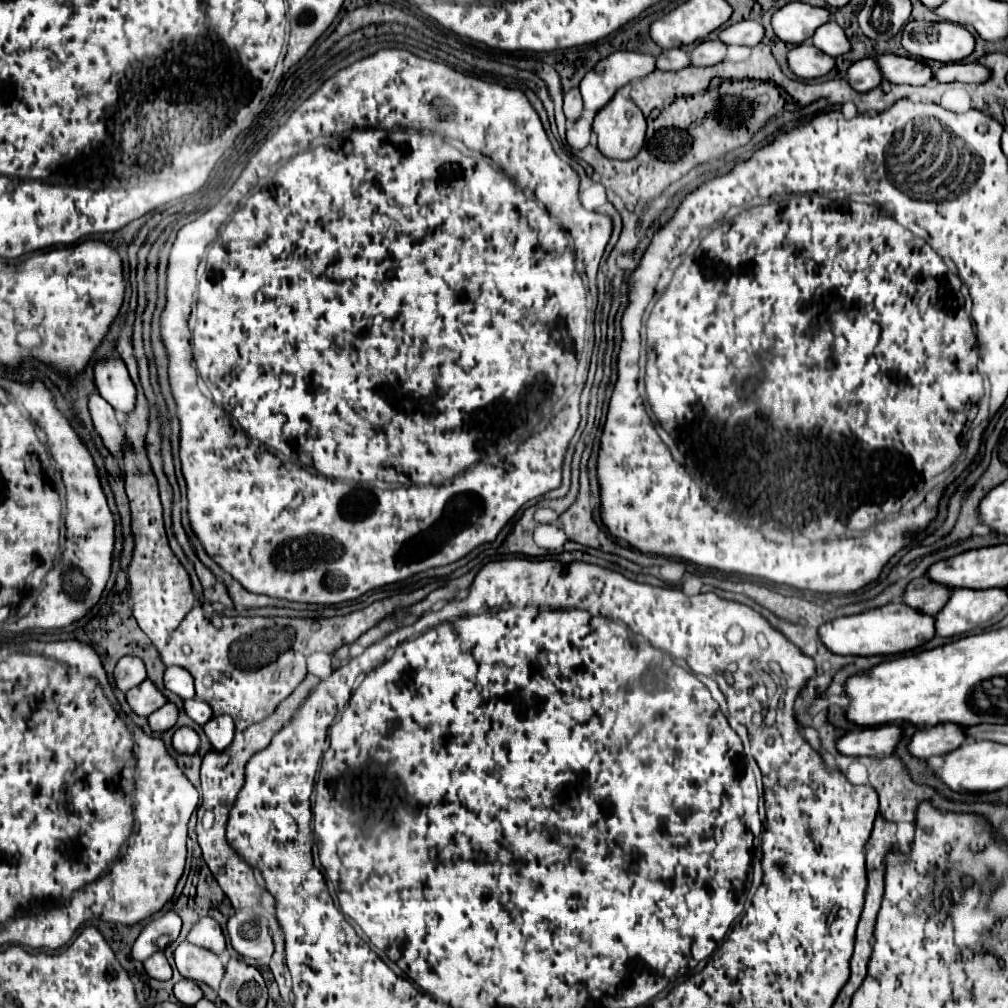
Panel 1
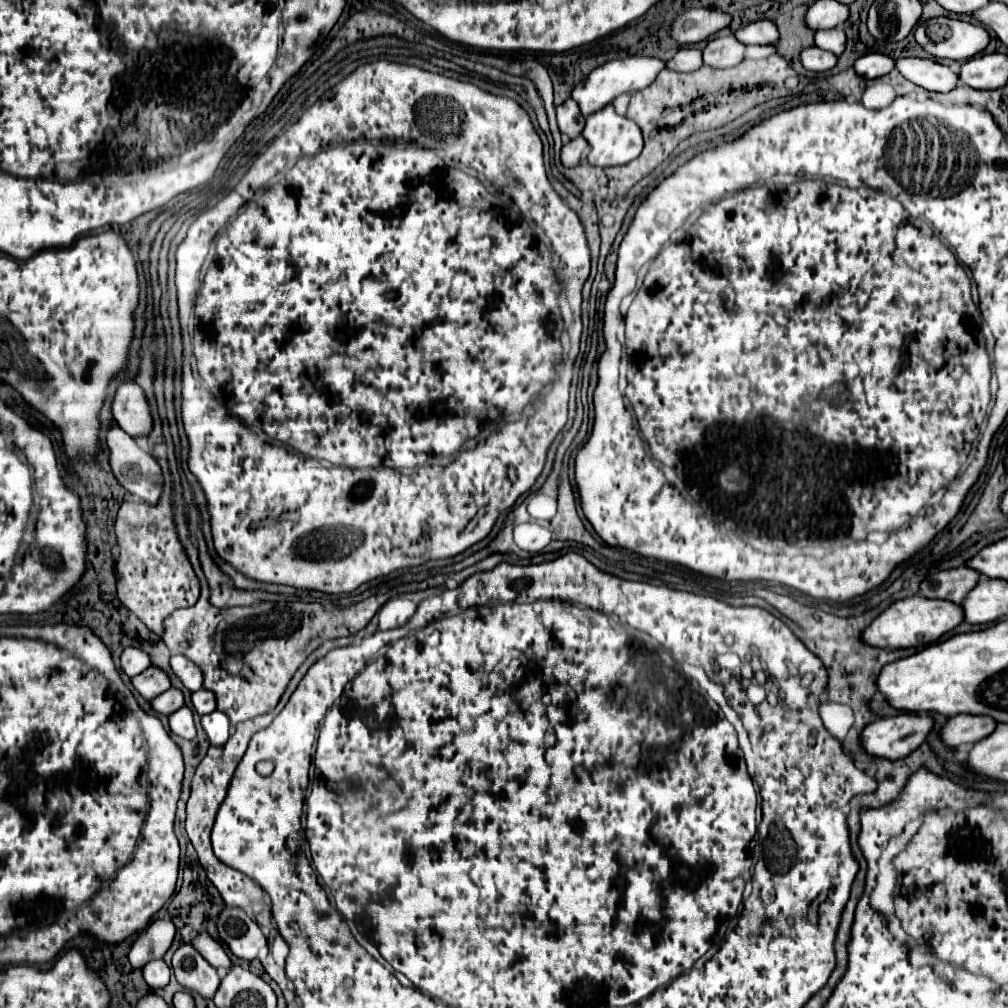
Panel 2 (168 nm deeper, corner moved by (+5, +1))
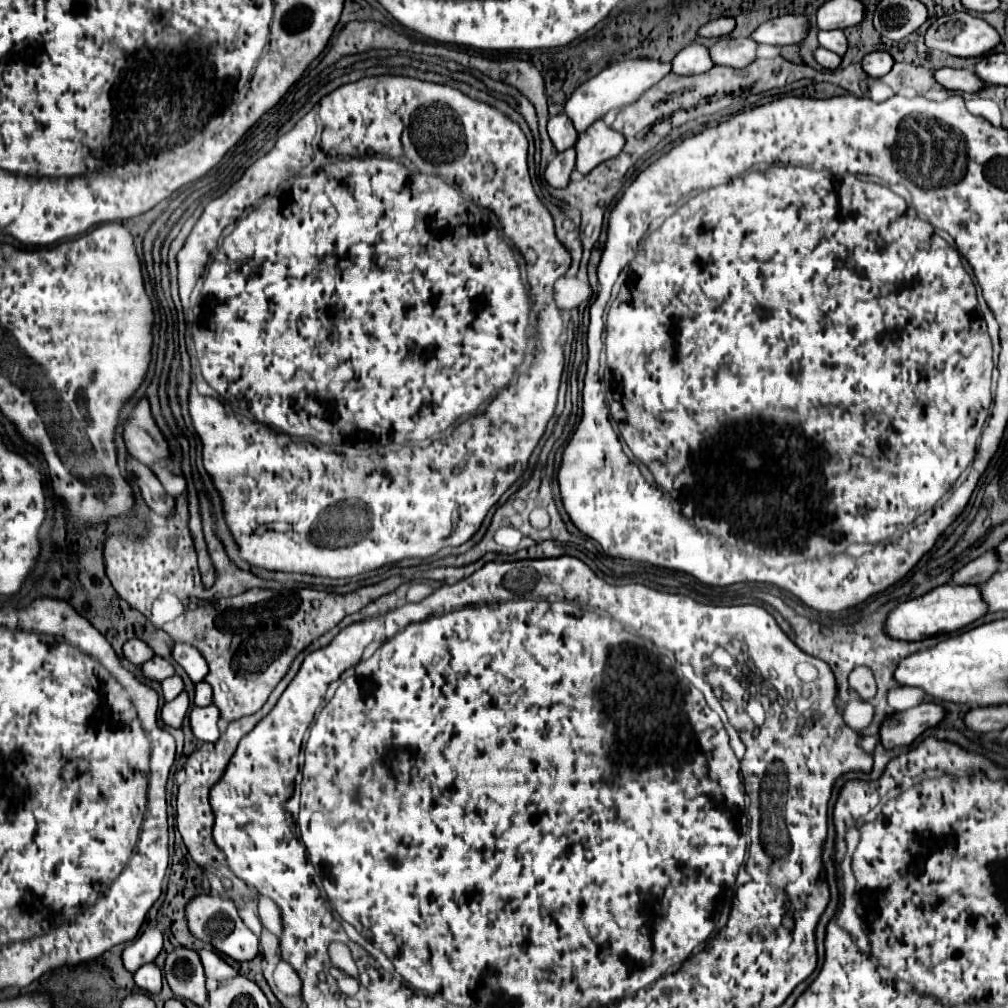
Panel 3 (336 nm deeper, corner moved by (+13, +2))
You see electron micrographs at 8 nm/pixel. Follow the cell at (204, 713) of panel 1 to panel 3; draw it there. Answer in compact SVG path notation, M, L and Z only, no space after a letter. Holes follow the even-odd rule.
M199 682L195 686L195 704L197 706L209 706L211 704L211 698L213 698L213 690L207 682Z

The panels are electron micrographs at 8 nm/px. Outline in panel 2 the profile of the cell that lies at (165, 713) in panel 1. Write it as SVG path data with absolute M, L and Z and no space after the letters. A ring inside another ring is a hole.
M169 689L165 693L161 693L157 699L151 701L151 707L155 713L161 713L161 715L171 715L175 713L177 709L183 707L183 693L179 689Z

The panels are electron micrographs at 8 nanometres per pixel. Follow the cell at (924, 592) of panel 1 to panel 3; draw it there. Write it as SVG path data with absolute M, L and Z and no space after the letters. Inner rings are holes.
M989 550L983 556L971 560L967 566L963 566L959 572L955 572L953 582L955 584L983 586L983 582L987 582L1001 568L1001 564L1003 564L997 556L999 556L997 550Z

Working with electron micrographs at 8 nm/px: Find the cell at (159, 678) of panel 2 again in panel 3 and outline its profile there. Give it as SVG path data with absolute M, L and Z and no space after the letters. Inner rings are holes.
M153 656L149 662L145 662L145 664L143 664L143 672L145 672L147 678L159 680L159 682L175 674L171 662L167 662L167 660L161 658L161 656Z

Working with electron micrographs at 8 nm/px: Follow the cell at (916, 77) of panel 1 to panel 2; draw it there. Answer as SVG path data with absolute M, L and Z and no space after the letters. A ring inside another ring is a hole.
M901 57L895 59L895 69L911 83L927 89L947 93L957 87L957 73L947 65L941 65L933 59Z

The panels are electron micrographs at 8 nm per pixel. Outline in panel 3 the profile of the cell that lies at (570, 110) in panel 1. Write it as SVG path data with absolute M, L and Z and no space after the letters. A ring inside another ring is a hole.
M559 114L559 116L551 118L547 130L549 130L549 138L551 138L551 142L553 142L557 152L573 148L575 142L577 142L577 136L579 136L565 114Z

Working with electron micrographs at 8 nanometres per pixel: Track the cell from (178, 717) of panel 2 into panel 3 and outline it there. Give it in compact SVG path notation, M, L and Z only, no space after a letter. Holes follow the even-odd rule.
M183 690L175 700L171 702L165 702L165 706L161 708L161 718L167 726L173 726L173 728L179 728L185 714L187 714L187 708L189 708L189 696L187 692Z

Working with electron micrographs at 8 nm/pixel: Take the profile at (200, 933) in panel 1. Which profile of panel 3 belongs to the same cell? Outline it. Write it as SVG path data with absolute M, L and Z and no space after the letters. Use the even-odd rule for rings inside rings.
M199 950L199 954L201 954L201 962L205 966L206 978L225 982L225 980L231 980L231 978L237 976L237 970L231 968L217 952L213 952L213 950Z

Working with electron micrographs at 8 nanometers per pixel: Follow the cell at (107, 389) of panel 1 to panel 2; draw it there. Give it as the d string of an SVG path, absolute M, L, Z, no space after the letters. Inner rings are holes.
M121 383L111 405L115 421L121 425L123 431L127 431L131 437L133 435L145 435L151 431L151 413L147 399L137 387L137 383Z

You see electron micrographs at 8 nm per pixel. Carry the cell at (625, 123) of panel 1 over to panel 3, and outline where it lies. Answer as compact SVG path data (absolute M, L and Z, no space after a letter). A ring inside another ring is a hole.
M597 120L585 134L579 134L577 140L577 170L589 174L601 162L617 156L623 148L623 136L609 128L603 120Z

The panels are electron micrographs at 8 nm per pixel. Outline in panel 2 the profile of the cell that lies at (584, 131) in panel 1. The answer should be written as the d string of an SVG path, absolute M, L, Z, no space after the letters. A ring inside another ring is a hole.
M577 135L575 139L571 139L571 141L567 141L567 143L563 145L563 149L561 149L561 163L563 163L565 167L577 165L577 163L581 161L585 149L587 149L585 137L583 137L583 135Z

